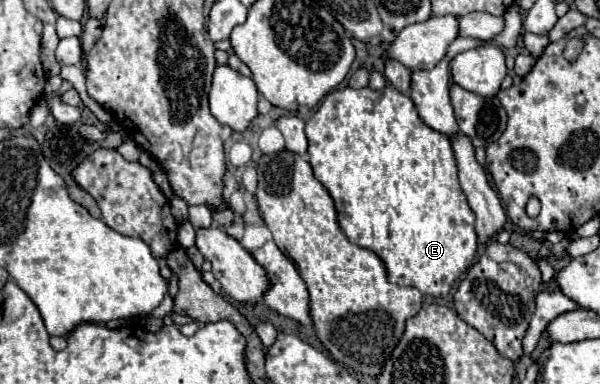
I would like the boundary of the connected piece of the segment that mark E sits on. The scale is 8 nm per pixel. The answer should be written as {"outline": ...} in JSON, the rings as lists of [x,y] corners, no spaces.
{"outline":[[[385,85],[381,91],[373,91],[369,87],[363,89],[339,89],[339,91],[331,91],[321,103],[319,109],[315,111],[315,115],[307,121],[305,125],[305,135],[309,139],[309,163],[313,167],[313,175],[319,183],[323,183],[323,187],[329,191],[329,195],[335,201],[335,209],[337,209],[337,223],[341,227],[341,231],[349,237],[351,243],[371,249],[373,253],[377,253],[381,257],[381,261],[385,263],[387,269],[387,279],[395,285],[411,285],[415,289],[419,289],[423,295],[433,295],[433,297],[445,297],[451,287],[455,285],[455,281],[471,267],[475,253],[477,253],[477,233],[475,233],[475,215],[467,203],[467,197],[459,185],[457,179],[457,163],[453,157],[453,149],[451,143],[445,135],[433,131],[431,127],[427,127],[421,117],[417,115],[417,109],[411,101],[409,95],[399,93],[393,85]]]}

